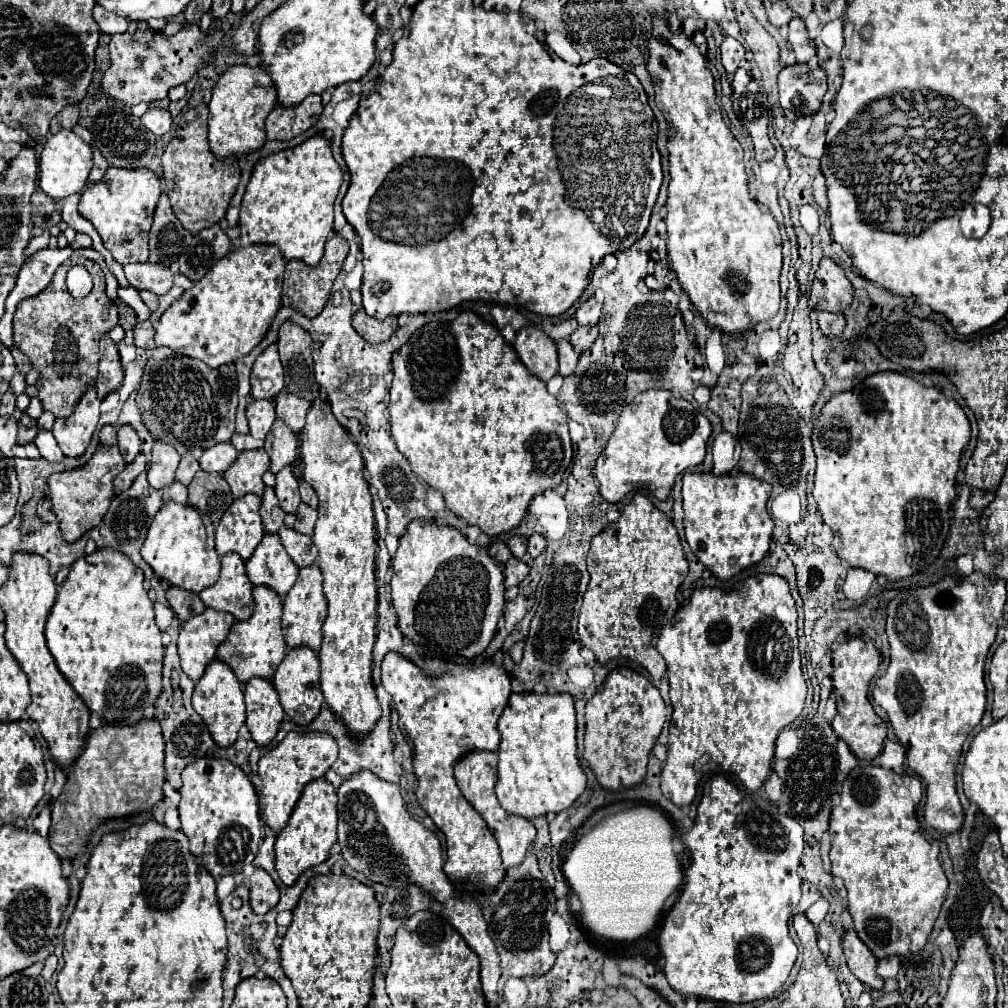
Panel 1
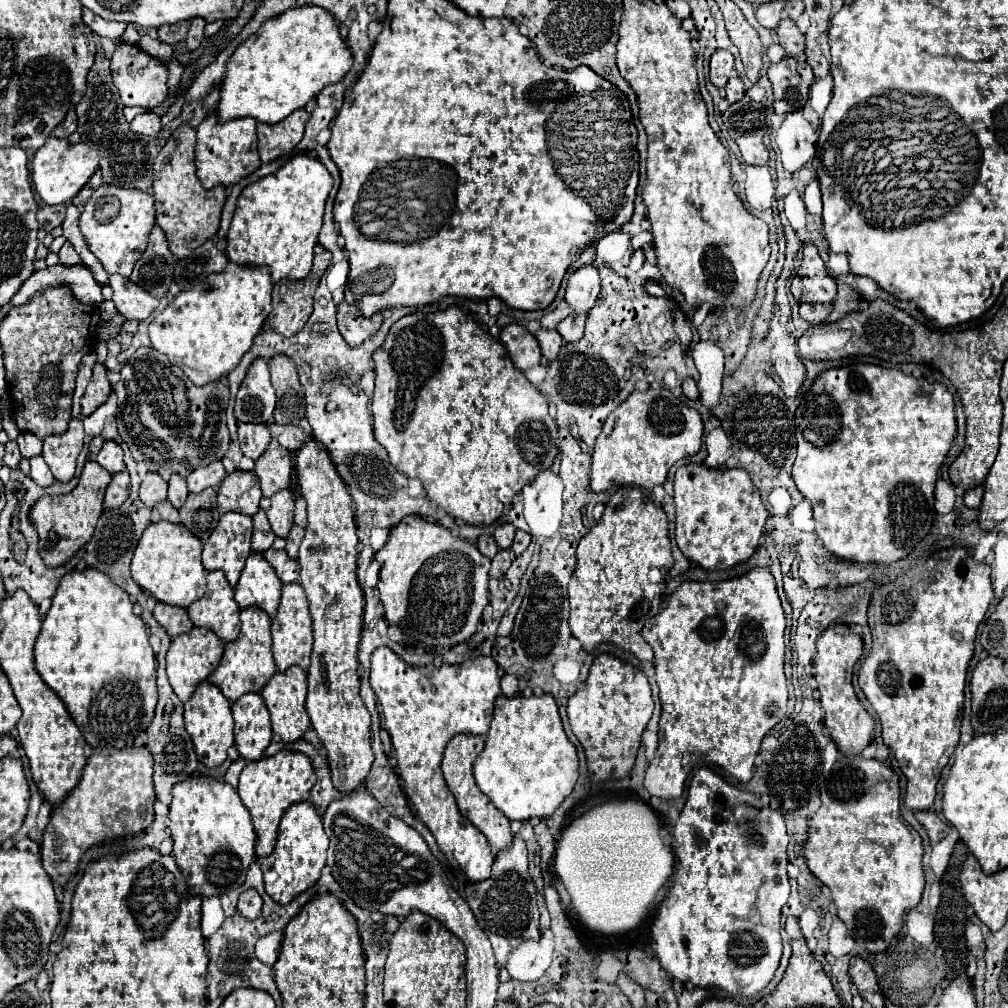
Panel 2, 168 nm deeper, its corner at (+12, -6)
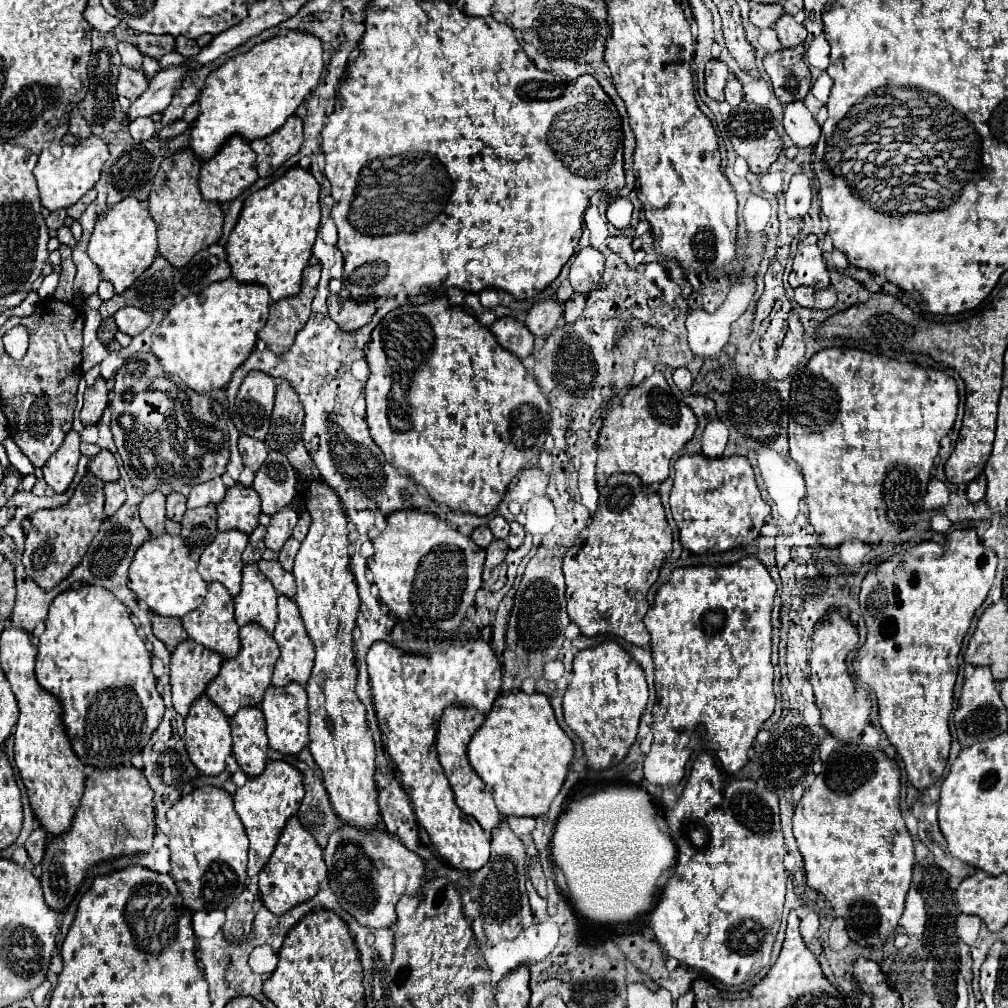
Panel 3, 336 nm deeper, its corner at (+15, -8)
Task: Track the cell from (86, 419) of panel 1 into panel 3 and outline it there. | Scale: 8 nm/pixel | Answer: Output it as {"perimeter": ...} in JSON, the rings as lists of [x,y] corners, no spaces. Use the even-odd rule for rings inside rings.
{"perimeter":[[[70,430],[66,434],[64,444],[42,466],[44,480],[56,494],[62,494],[68,490],[76,474],[78,458],[80,458],[80,436],[74,430]]]}

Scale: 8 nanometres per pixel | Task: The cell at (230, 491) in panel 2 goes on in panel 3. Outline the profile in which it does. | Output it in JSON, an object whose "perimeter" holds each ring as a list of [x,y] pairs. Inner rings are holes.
{"perimeter":[[[234,484],[228,488],[224,502],[216,506],[218,510],[218,530],[240,530],[244,534],[252,534],[258,526],[260,516],[260,496],[254,488],[246,488],[242,484]]]}

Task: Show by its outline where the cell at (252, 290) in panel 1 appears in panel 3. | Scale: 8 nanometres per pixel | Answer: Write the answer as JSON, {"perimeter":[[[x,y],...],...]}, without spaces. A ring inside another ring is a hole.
{"perimeter":[[[230,276],[224,282],[218,282],[218,284],[204,288],[200,292],[200,296],[190,294],[180,304],[172,306],[168,316],[162,320],[162,324],[154,332],[152,352],[158,356],[162,368],[168,374],[178,376],[190,390],[194,390],[198,394],[220,390],[230,382],[232,372],[240,364],[244,364],[244,360],[256,348],[258,332],[264,328],[264,324],[268,320],[268,308],[270,308],[270,294],[264,286],[240,284],[240,282],[236,282],[236,278]]]}

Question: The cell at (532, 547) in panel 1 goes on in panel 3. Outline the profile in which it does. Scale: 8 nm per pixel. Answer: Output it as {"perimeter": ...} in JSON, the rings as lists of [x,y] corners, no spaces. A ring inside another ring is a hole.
{"perimeter":[[[510,522],[510,534],[508,534],[508,546],[516,550],[524,542],[524,528],[518,522]]]}

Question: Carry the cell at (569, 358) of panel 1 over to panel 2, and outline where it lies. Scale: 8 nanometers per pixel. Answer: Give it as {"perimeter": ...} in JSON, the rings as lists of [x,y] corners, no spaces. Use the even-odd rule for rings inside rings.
{"perimeter":[[[537,330],[537,340],[539,346],[543,350],[543,356],[547,362],[553,362],[559,356],[559,348],[561,348],[561,336],[557,330]]]}

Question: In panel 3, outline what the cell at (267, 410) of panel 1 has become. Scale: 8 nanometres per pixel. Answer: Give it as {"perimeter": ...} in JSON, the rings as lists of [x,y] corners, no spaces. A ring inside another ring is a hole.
{"perimeter":[[[240,436],[238,450],[240,450],[240,456],[242,456],[242,464],[246,468],[250,468],[252,472],[258,472],[258,468],[262,466],[262,462],[268,456],[268,450],[266,450],[264,442],[256,440],[256,438],[250,438],[250,436]]]}

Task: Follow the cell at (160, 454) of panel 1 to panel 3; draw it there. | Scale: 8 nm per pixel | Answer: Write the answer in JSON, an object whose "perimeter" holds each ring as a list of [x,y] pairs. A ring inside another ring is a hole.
{"perimeter":[[[152,492],[152,494],[144,496],[142,504],[138,506],[140,508],[140,520],[150,530],[152,536],[162,536],[164,534],[164,522],[166,522],[164,504],[166,504],[166,496],[158,494],[158,492]]]}

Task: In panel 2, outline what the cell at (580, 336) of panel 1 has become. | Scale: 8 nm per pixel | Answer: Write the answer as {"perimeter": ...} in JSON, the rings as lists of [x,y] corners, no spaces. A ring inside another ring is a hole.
{"perimeter":[[[567,316],[567,320],[563,320],[563,324],[559,324],[559,334],[565,342],[579,342],[583,336],[583,328],[585,328],[585,316]]]}

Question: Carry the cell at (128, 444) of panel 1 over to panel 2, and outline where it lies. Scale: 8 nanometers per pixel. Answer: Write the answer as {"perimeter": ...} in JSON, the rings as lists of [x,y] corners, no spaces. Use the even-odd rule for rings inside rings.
{"perimeter":[[[107,440],[103,444],[103,448],[99,450],[99,454],[95,456],[95,460],[111,474],[117,474],[121,470],[125,470],[125,462],[123,462],[123,450],[117,442]]]}

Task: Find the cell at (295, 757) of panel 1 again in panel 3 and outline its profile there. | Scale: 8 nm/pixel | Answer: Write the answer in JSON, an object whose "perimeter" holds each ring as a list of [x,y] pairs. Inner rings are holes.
{"perimeter":[[[282,760],[270,762],[262,776],[248,778],[248,782],[236,790],[234,794],[234,806],[240,816],[240,820],[246,826],[246,834],[250,840],[250,854],[248,854],[248,876],[256,876],[268,858],[272,856],[276,842],[280,838],[280,832],[288,818],[292,818],[298,812],[298,806],[304,798],[304,784],[300,778],[300,772],[288,766]]]}

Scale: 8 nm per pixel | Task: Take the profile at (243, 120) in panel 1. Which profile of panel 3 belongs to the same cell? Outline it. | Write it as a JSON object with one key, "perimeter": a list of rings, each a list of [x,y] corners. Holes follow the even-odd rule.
{"perimeter":[[[232,136],[212,160],[202,162],[200,190],[202,190],[202,196],[206,200],[210,200],[210,202],[218,202],[218,204],[232,202],[246,188],[250,188],[256,180],[258,180],[258,174],[256,174],[256,154],[252,154],[250,144],[244,142],[238,136]]]}

